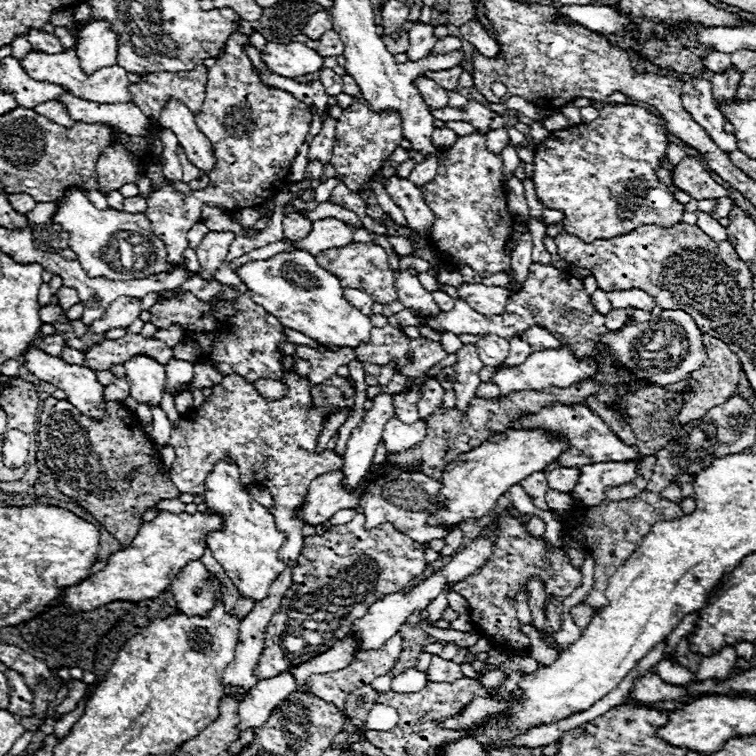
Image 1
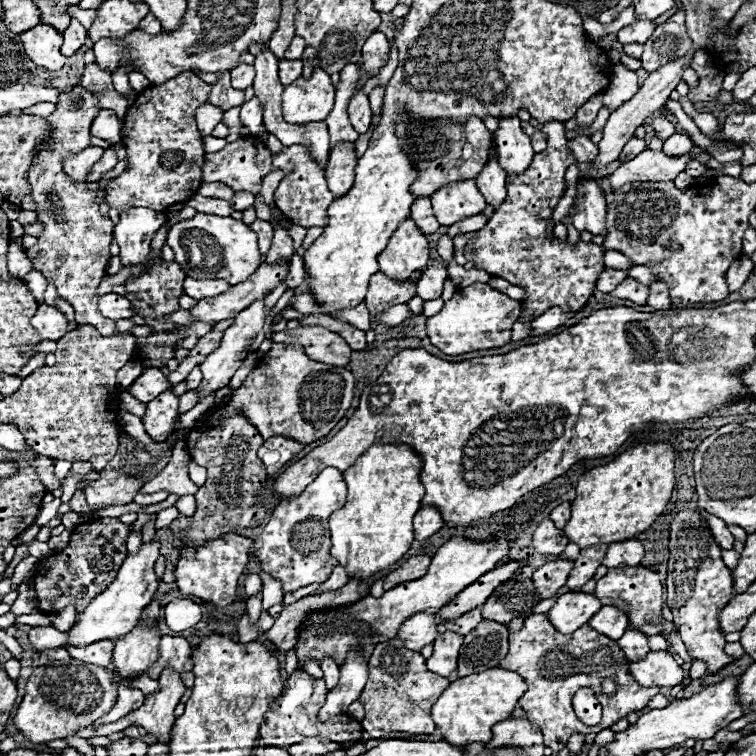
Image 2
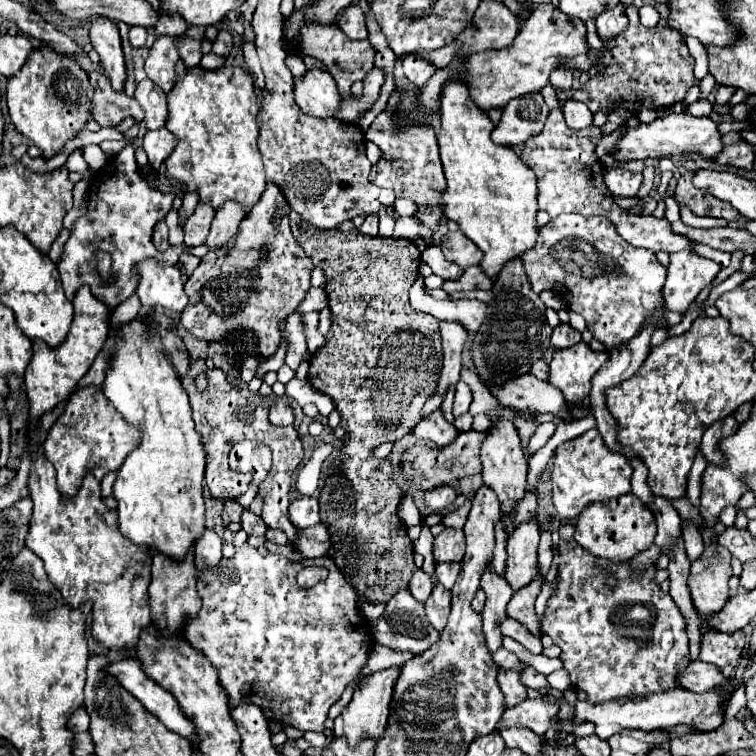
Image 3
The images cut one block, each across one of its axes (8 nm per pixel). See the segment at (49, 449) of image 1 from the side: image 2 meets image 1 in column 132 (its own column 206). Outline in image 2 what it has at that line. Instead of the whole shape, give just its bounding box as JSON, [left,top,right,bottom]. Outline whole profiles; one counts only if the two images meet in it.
[172,414,266,546]

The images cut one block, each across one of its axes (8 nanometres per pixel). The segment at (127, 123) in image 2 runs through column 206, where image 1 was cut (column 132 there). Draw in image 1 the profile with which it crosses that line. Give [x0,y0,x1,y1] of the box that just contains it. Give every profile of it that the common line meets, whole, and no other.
[130,62,206,120]

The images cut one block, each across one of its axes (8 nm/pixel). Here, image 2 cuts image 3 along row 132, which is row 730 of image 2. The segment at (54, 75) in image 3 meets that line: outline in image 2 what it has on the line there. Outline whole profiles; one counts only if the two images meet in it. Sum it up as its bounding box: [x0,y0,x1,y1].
[14,660,116,744]

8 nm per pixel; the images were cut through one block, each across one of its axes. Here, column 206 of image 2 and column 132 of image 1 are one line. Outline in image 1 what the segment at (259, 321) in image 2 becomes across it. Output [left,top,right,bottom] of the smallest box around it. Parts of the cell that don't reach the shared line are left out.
[124,354,166,404]

